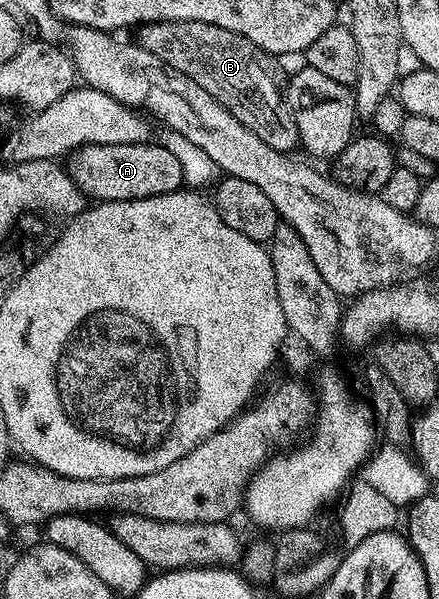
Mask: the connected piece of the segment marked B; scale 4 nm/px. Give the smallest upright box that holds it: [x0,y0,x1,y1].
[139,20,298,152]

